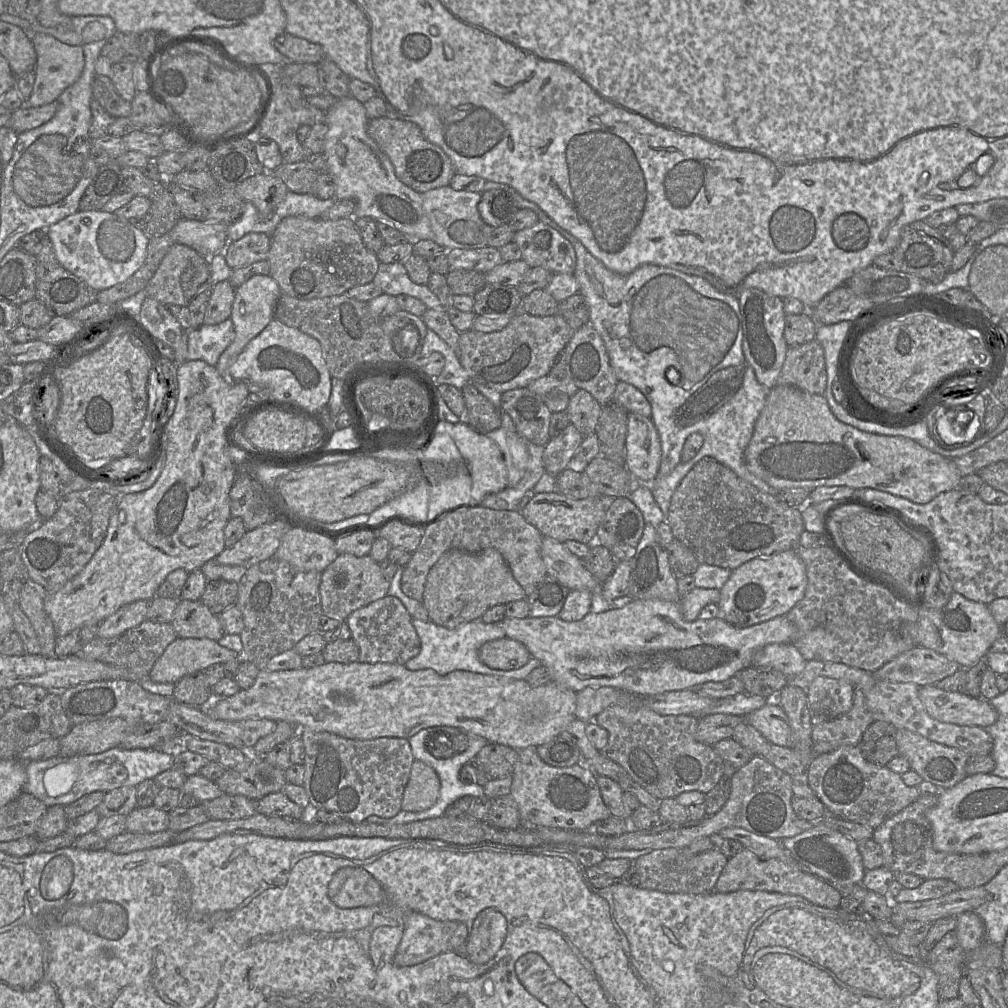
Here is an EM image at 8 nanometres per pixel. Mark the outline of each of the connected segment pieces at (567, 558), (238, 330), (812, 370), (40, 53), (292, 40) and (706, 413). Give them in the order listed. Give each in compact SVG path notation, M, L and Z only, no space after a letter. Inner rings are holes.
M543 536L541 557L547 575L556 578L569 590L599 593L601 583L585 568L582 559L573 555L564 543Z
M254 275L236 289L230 315L235 337L215 366L221 376L228 377L228 370L239 354L274 319L275 308L281 295L278 283L270 275Z
M816 340L788 347L776 385L793 385L824 395L827 371L822 345Z
M42 32L31 34L37 60L34 69L35 82L26 104L39 107L56 101L65 89L74 84L82 75L85 67L85 58L81 46L71 46Z
M287 32L275 38L274 46L289 62L318 64L326 58L321 45Z
M747 363L713 373L677 410L675 422L681 427L706 419L726 404L740 388Z

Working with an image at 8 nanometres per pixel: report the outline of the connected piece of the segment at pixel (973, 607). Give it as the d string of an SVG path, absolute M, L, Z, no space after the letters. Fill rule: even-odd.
M953 592L947 605L943 609L924 606L918 609L916 622L915 646L932 649L952 661L957 662L962 668L969 668L979 660L985 659L995 640L1003 634L1003 627L999 625L991 614L988 605L965 598Z

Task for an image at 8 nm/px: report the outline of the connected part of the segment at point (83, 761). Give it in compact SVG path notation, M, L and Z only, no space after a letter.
M117 746L102 753L72 757L51 757L27 761L25 791L49 806L69 805L95 791L109 792L123 786L135 786L174 767L174 751L165 748L125 749Z

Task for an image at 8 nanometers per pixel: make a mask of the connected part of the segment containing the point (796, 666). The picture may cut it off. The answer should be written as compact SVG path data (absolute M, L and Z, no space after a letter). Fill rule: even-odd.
M773 643L758 649L752 657L752 666L772 667L793 677L802 672L806 660L793 643Z

